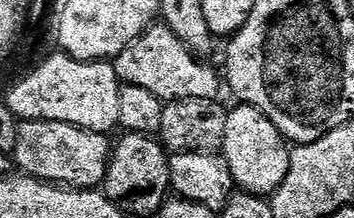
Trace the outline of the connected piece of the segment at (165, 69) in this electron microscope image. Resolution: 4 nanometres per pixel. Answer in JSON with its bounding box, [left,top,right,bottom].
[113,24,221,104]

